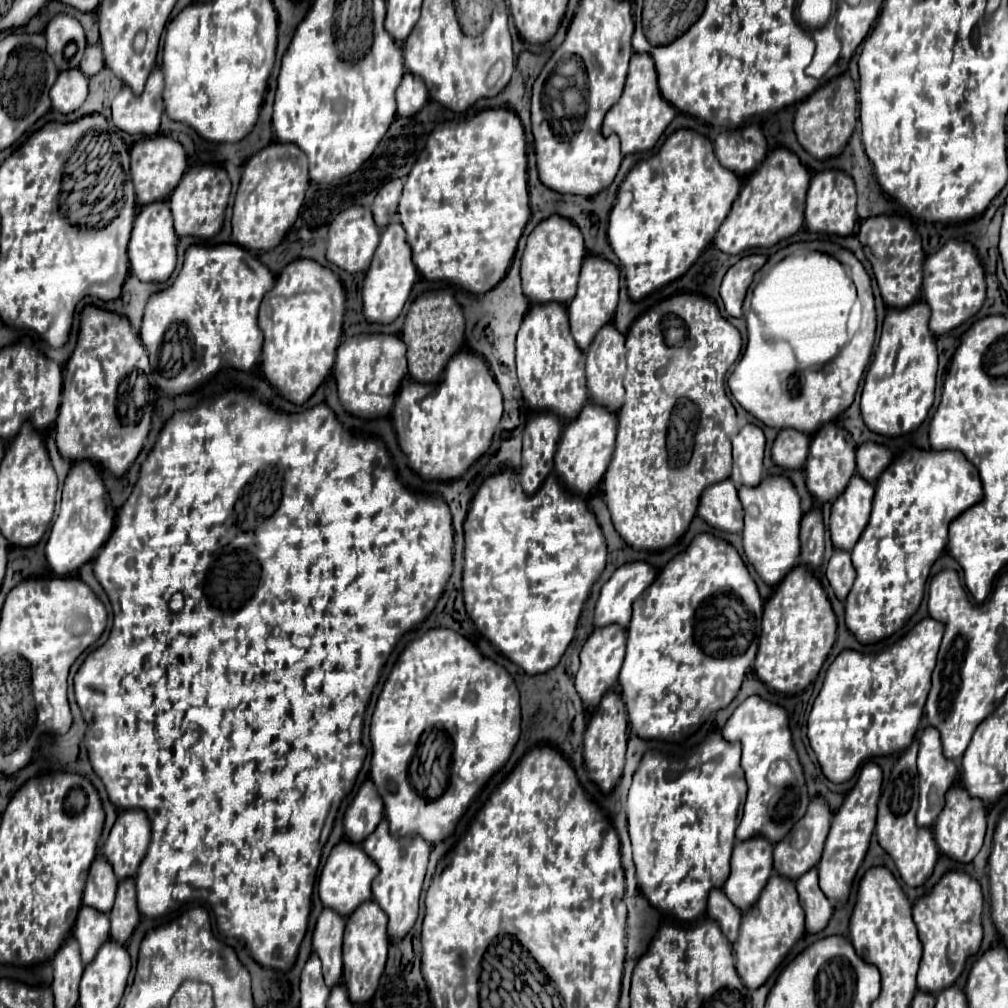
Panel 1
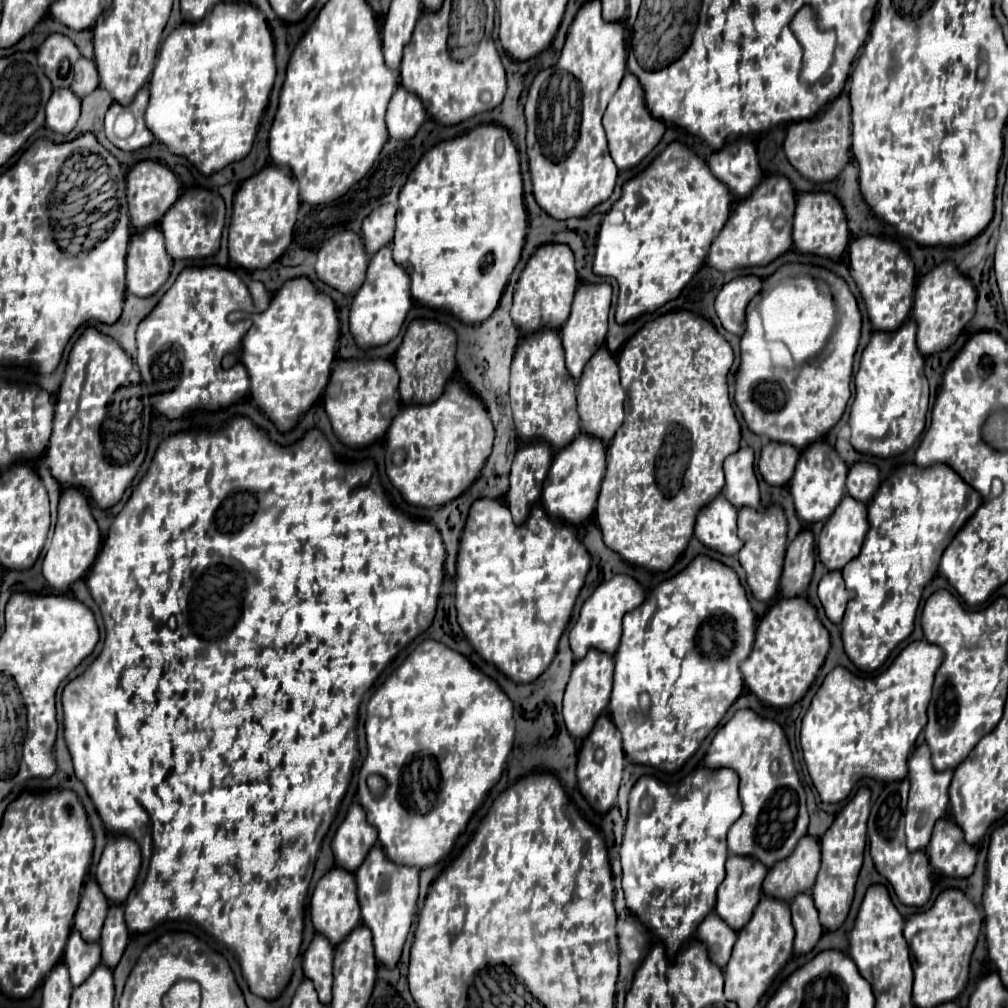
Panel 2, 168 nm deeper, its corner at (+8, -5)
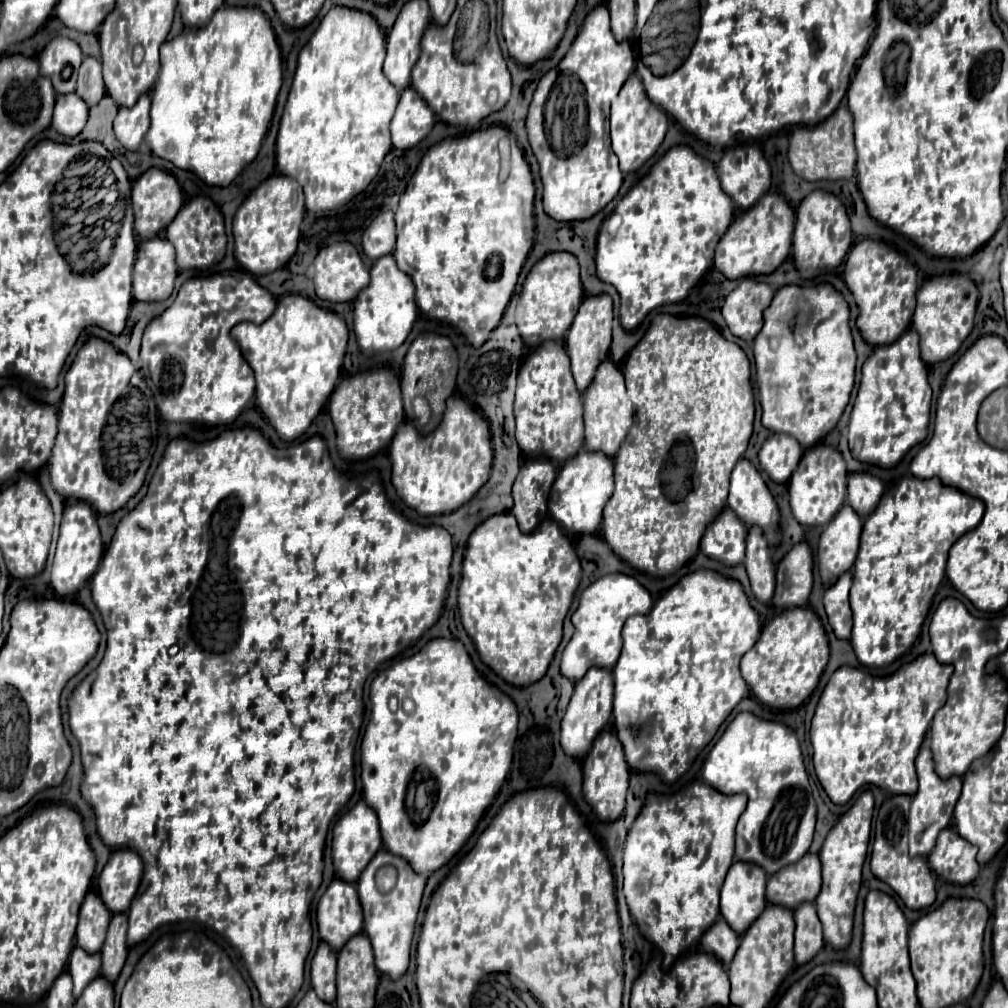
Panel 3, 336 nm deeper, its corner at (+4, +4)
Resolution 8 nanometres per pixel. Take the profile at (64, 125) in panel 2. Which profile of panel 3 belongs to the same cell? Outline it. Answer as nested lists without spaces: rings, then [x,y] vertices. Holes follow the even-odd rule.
[[[59,94],[51,126],[65,136],[77,136],[87,122],[87,106],[77,94]]]

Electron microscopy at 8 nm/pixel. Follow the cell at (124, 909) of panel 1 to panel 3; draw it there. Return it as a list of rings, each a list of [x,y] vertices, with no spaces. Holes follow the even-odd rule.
[[[113,914],[105,944],[101,948],[101,958],[103,976],[109,982],[115,982],[127,958],[127,914]]]

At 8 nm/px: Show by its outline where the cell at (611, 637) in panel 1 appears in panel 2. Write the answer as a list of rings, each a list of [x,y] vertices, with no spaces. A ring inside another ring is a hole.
[[[591,649],[585,659],[573,665],[571,679],[565,689],[565,699],[563,699],[563,719],[573,739],[585,739],[589,731],[593,729],[597,717],[607,713],[607,705],[611,697],[611,683],[613,683],[613,657],[607,653]]]

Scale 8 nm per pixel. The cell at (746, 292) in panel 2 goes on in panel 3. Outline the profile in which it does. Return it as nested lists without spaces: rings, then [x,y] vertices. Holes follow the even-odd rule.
[[[751,276],[741,278],[739,286],[729,292],[723,304],[723,318],[729,330],[751,342],[763,326],[763,310],[769,306],[775,290],[765,284],[757,282]]]

